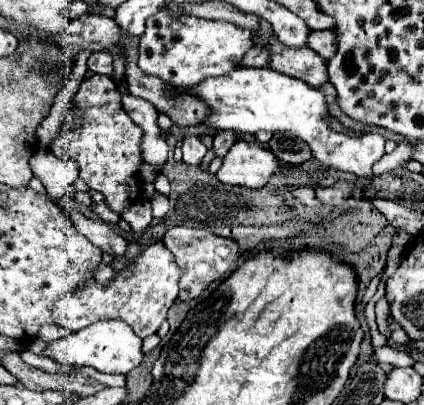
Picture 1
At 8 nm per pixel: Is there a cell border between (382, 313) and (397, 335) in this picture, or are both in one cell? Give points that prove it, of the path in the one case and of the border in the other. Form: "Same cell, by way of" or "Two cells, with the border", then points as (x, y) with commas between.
Two cells, with the border (386, 337), (390, 335), (390, 329), (388, 329), (388, 317), (391, 316)

